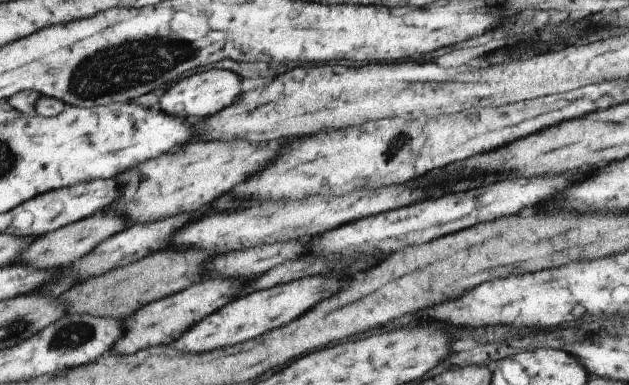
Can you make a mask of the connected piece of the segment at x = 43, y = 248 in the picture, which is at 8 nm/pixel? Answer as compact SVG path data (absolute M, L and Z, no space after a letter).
M102 209L102 213L98 211L96 215L92 215L88 219L76 221L76 223L66 225L62 229L56 229L48 235L39 236L32 245L26 247L24 255L20 255L20 259L18 259L18 264L28 265L34 269L59 269L66 268L68 263L74 263L74 261L86 257L86 253L90 254L92 249L95 249L94 245L102 243L104 239L111 238L114 233L123 231L129 226L126 217L122 219L118 215L112 215L112 211L115 210Z

